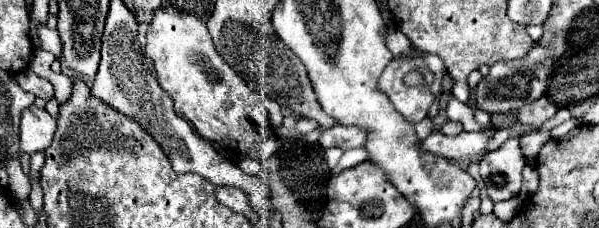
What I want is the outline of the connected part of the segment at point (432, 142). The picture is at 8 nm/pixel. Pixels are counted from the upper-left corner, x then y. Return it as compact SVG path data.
M433 132L427 140L420 143L420 148L425 152L435 152L435 154L457 160L457 158L483 152L491 136L493 132L461 132L451 138L441 132Z

